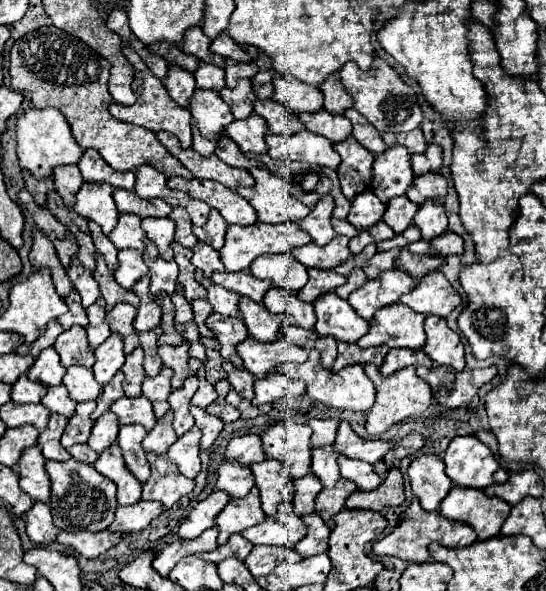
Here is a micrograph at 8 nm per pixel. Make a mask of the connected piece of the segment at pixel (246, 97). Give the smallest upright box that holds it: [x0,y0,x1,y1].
[220,80,254,120]

